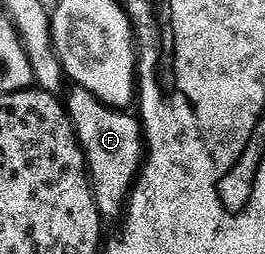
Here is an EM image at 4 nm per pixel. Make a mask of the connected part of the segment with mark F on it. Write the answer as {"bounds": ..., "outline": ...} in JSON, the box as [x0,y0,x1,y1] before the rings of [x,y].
{"bounds":[65,87,145,220],"outline":[[[75,87],[72,92],[71,96],[66,96],[65,108],[75,135],[79,138],[79,144],[83,147],[87,176],[91,178],[97,209],[104,220],[118,220],[145,162],[142,126],[134,114],[123,109],[107,107],[84,87]]]}

